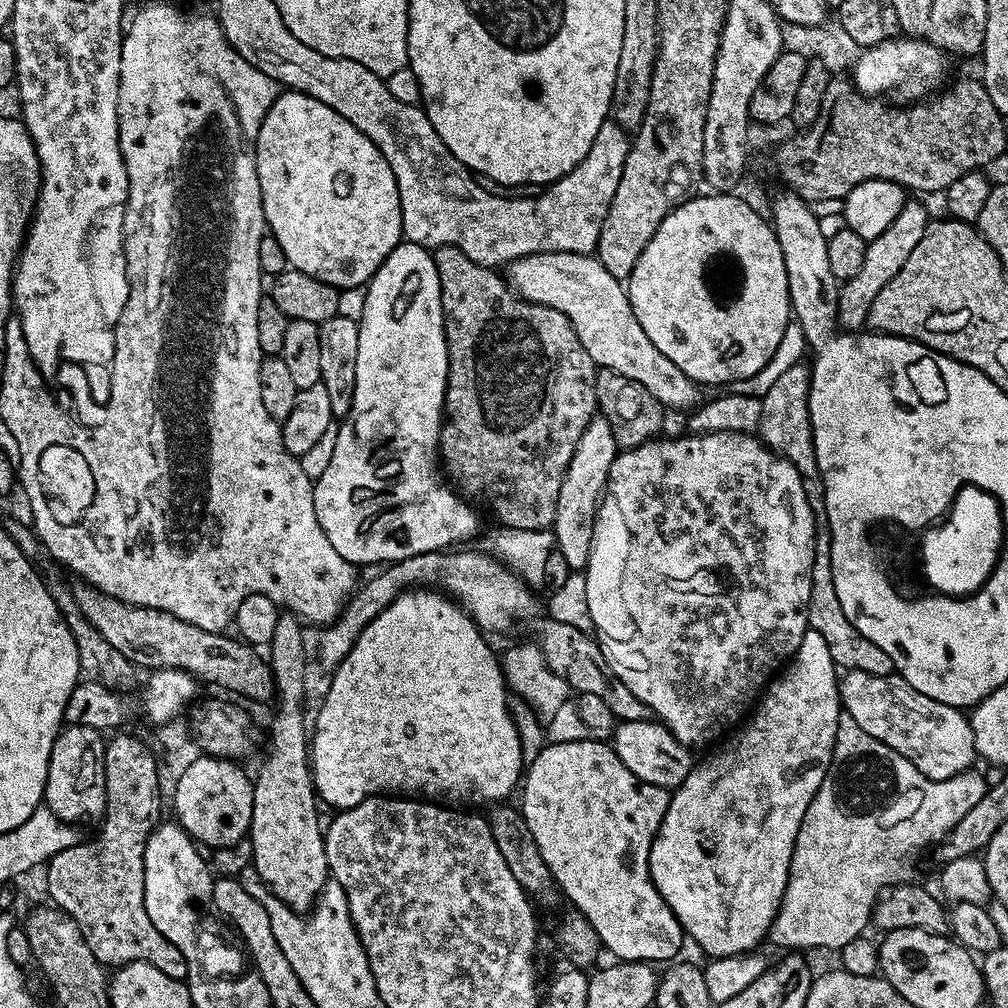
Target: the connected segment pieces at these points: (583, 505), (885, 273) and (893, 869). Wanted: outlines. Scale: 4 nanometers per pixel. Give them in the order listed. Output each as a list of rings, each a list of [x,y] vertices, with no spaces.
[[[594,415],[586,430],[582,430],[582,438],[578,438],[574,458],[570,458],[570,466],[562,478],[562,490],[558,490],[558,510],[554,525],[555,547],[574,570],[588,567],[596,509],[604,495],[604,489],[608,487],[610,466],[617,455],[616,439],[610,430],[610,422],[606,422],[602,415]]]
[[[909,199],[902,206],[898,218],[894,218],[894,222],[890,222],[890,226],[886,226],[886,230],[882,230],[878,238],[868,241],[866,258],[858,269],[858,274],[854,274],[854,278],[843,281],[838,288],[836,319],[841,329],[860,330],[867,325],[870,306],[874,306],[874,298],[878,298],[882,286],[886,286],[886,282],[890,282],[890,278],[894,278],[894,274],[902,270],[906,258],[910,258],[914,246],[918,246],[929,223],[930,215],[928,216],[927,210],[918,201]]]
[[[841,714],[828,773],[822,778],[822,786],[814,794],[798,830],[788,885],[772,923],[770,940],[784,948],[780,950],[839,950],[854,938],[865,935],[864,927],[869,927],[872,907],[881,892],[909,879],[912,855],[941,843],[989,787],[989,781],[984,781],[976,770],[960,772],[945,780],[926,778],[898,750],[890,750],[890,746],[872,737],[866,738],[866,732],[858,730],[854,718]]]

